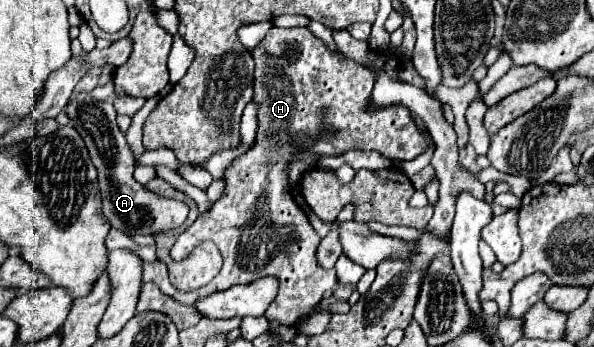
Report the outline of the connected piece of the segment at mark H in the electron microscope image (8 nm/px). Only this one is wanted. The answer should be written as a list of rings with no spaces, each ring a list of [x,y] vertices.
[[[273,26],[261,44],[257,44],[253,50],[249,50],[255,60],[255,86],[253,86],[253,104],[257,104],[257,136],[251,148],[237,156],[231,166],[223,174],[225,192],[223,196],[211,204],[207,212],[201,212],[179,238],[175,244],[175,260],[185,260],[195,246],[199,246],[205,240],[211,240],[221,256],[223,256],[223,268],[221,272],[203,288],[191,290],[191,292],[179,292],[167,276],[167,270],[163,270],[163,262],[145,262],[143,266],[142,280],[155,282],[163,294],[183,302],[187,306],[193,306],[197,300],[211,296],[213,292],[227,290],[233,284],[249,284],[263,276],[275,276],[279,278],[279,294],[273,300],[273,304],[267,308],[265,318],[267,320],[279,320],[281,324],[293,326],[297,324],[309,310],[315,306],[324,292],[335,290],[338,286],[334,268],[324,270],[317,264],[316,250],[321,238],[311,230],[311,224],[307,222],[307,216],[303,210],[295,204],[293,194],[289,190],[289,166],[291,166],[291,148],[307,148],[313,154],[319,156],[339,156],[347,150],[377,150],[385,158],[391,160],[413,160],[419,154],[425,154],[433,146],[433,138],[429,132],[421,130],[415,120],[411,118],[411,112],[403,106],[389,106],[379,112],[369,112],[369,96],[371,88],[375,84],[375,78],[379,72],[385,72],[391,80],[399,80],[399,58],[391,52],[381,54],[377,50],[369,50],[369,66],[359,64],[355,60],[347,60],[339,56],[337,52],[329,50],[327,44],[313,36],[309,28],[279,28]]]

